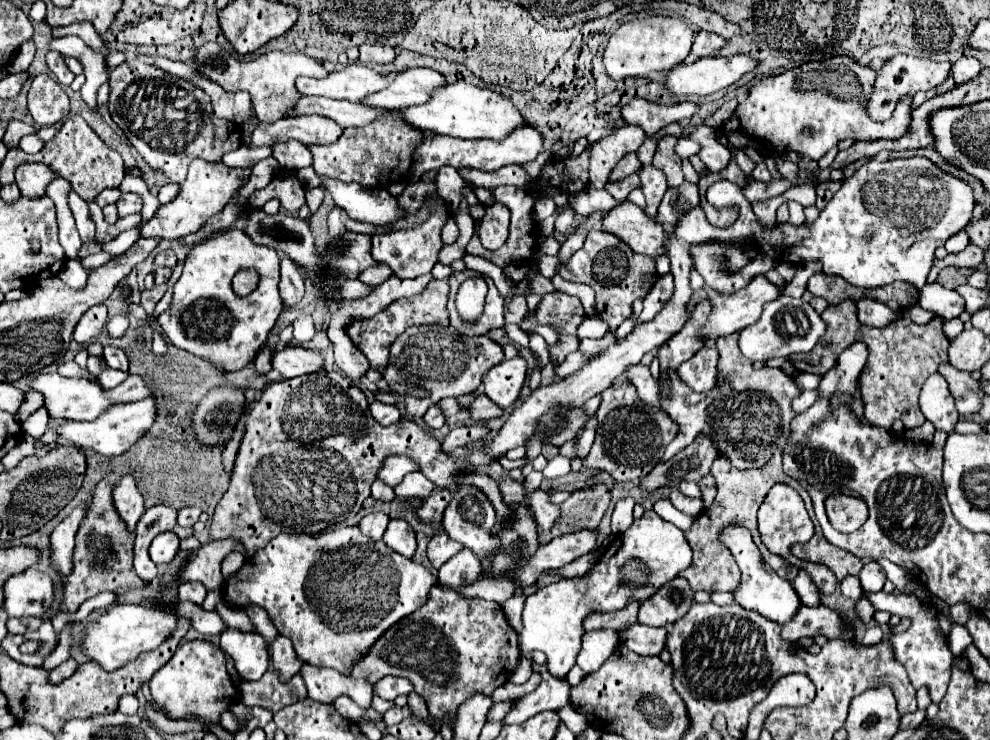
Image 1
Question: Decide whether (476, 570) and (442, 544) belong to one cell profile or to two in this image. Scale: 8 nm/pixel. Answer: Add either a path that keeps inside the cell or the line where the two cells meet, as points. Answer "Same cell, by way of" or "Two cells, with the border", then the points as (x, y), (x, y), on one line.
Two cells, with the border (435, 571), (448, 562), (452, 556), (460, 552), (463, 547)

